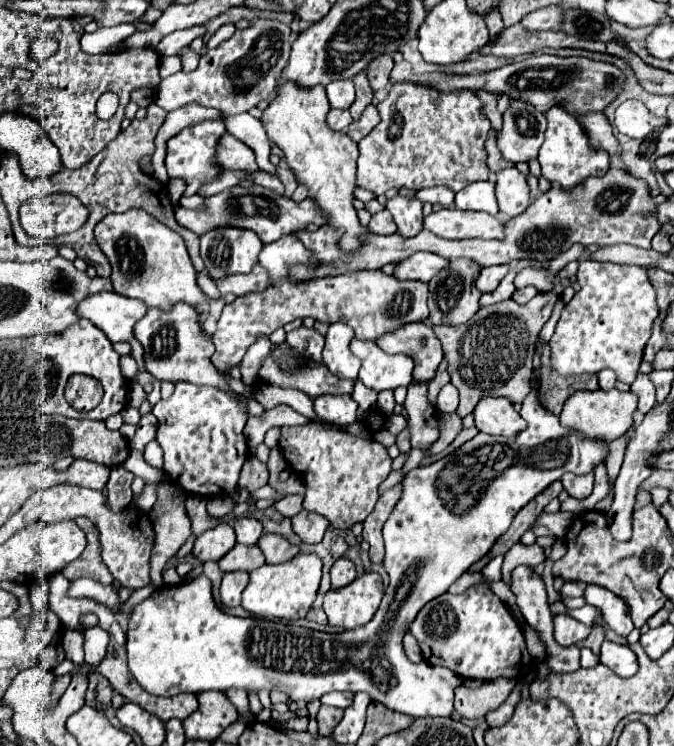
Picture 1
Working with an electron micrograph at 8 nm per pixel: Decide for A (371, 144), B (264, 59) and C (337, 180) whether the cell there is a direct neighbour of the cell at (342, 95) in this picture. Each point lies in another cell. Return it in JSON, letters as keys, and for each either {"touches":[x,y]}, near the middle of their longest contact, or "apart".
{"A":"apart","B":"apart","C":{"touches":[327,97]}}

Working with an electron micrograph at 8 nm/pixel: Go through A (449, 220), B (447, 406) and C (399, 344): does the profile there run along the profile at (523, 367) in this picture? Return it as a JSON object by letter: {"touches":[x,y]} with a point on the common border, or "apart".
{"A":"apart","B":{"touches":[458,394]},"C":{"touches":[439,340]}}

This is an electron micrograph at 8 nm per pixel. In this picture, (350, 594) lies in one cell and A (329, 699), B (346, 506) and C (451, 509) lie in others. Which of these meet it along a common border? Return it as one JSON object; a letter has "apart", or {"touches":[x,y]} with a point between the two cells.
{"A":"apart","B":"apart","C":{"touches":[372,616]}}

